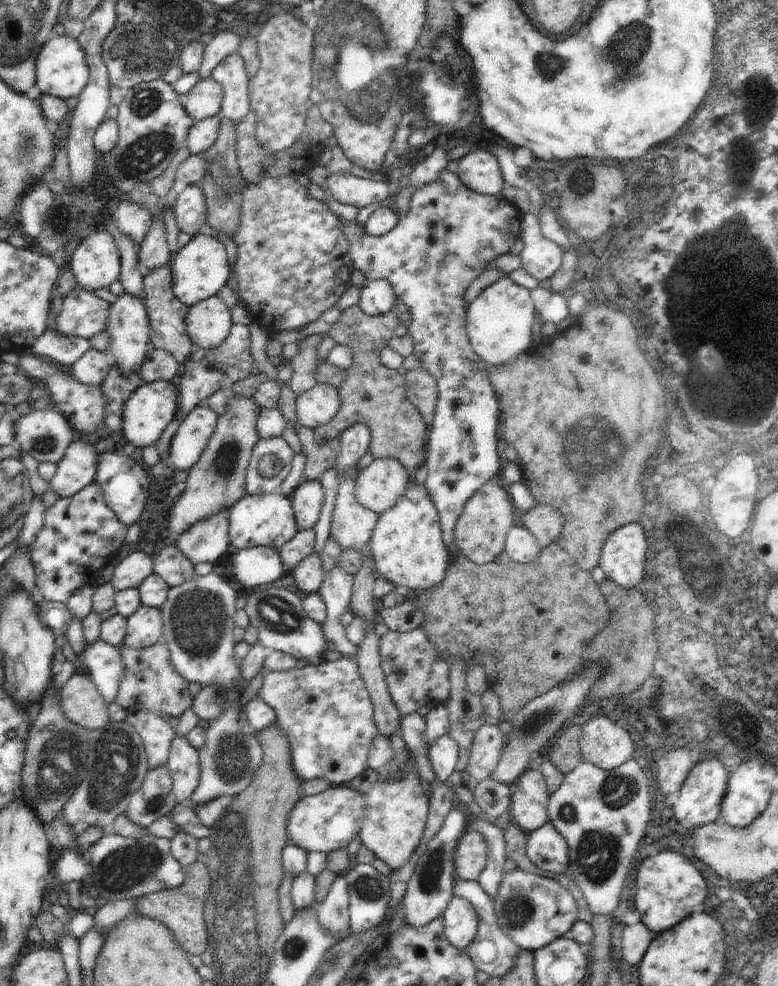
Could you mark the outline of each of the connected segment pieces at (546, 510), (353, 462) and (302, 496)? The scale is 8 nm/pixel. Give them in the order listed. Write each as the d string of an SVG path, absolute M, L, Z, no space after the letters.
M540 503L519 519L520 524L535 536L540 549L556 542L562 532L564 521L564 516L557 508Z
M354 424L340 436L340 455L333 467L339 479L350 468L356 468L360 459L369 450L370 442L371 432L368 424Z
M307 481L298 486L292 495L296 526L299 531L313 529L325 501L320 481Z

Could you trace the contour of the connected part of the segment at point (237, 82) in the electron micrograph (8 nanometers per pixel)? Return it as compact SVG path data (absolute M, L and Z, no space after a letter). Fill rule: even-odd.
M234 52L228 58L224 58L214 68L211 78L223 88L223 100L218 118L242 123L251 110L249 78L242 56Z

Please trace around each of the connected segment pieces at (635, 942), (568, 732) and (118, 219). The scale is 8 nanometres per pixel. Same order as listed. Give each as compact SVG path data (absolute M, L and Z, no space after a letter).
M642 921L635 925L626 925L621 936L624 960L632 965L638 965L656 935L657 932L648 930L648 927Z
M571 725L563 730L548 751L548 760L552 761L563 775L567 775L582 760L579 745L581 736L581 725Z
M129 199L119 200L114 214L110 217L118 226L120 234L138 245L141 245L142 240L146 238L153 221L153 217L144 206L140 206L140 203L134 203Z

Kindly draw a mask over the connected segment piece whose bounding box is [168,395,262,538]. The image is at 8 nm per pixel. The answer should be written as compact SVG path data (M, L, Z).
M231 395L226 412L218 418L216 430L204 453L189 471L184 493L178 498L170 512L170 532L178 538L188 528L198 524L220 510L230 509L246 493L246 474L254 446L259 442L257 419L261 408L253 398L238 398Z

